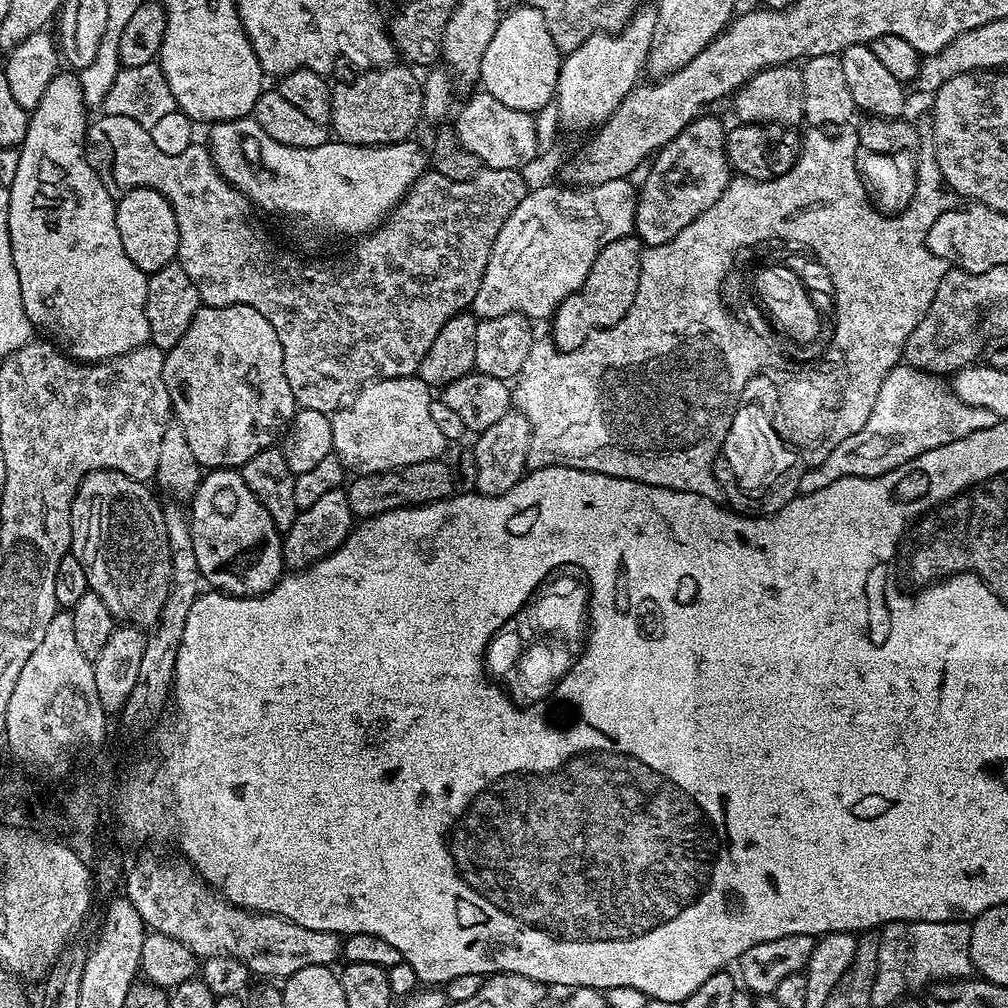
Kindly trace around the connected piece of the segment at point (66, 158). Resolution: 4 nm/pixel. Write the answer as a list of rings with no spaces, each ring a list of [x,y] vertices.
[[[61,71],[46,86],[42,102],[31,109],[26,138],[18,145],[18,174],[8,189],[8,225],[14,270],[18,270],[18,286],[22,286],[22,306],[33,329],[41,328],[45,332],[41,333],[73,360],[97,364],[99,360],[112,360],[149,343],[150,322],[146,322],[148,276],[122,250],[116,200],[88,164],[88,112],[90,108],[84,103],[80,81],[71,71]]]

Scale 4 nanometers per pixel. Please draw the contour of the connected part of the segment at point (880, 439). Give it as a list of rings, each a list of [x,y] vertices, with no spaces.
[[[903,362],[897,364],[886,374],[874,410],[862,430],[847,437],[846,442],[838,442],[821,464],[802,474],[800,492],[822,492],[826,486],[838,484],[847,476],[887,476],[890,470],[918,458],[918,454],[926,454],[926,450],[997,424],[999,417],[992,411],[962,403],[949,387],[940,384],[943,383],[928,372]]]

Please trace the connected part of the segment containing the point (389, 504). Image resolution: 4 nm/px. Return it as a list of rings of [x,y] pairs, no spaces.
[[[441,458],[430,462],[418,462],[405,468],[397,468],[390,472],[375,472],[365,476],[357,475],[352,485],[347,485],[348,508],[356,518],[375,518],[378,514],[386,514],[390,510],[399,508],[417,508],[419,504],[433,504],[439,500],[446,500],[456,492],[454,474],[450,470],[447,459]]]

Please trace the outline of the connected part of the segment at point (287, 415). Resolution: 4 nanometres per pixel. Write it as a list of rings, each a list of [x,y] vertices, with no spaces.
[[[235,304],[225,308],[202,306],[198,309],[190,322],[190,327],[186,329],[186,334],[182,334],[182,338],[178,338],[176,345],[167,349],[164,357],[164,381],[166,382],[166,390],[172,399],[175,423],[185,434],[186,440],[190,444],[191,453],[194,454],[197,463],[204,470],[214,468],[239,470],[243,468],[246,462],[250,462],[250,458],[254,458],[254,454],[258,454],[264,448],[271,448],[277,443],[278,437],[285,431],[289,421],[298,411],[296,399],[290,390],[290,382],[286,382],[282,342],[278,342],[278,334],[274,334],[274,326],[270,326],[270,322],[266,318],[262,318],[262,314],[258,314],[258,310],[254,310],[250,306]]]

